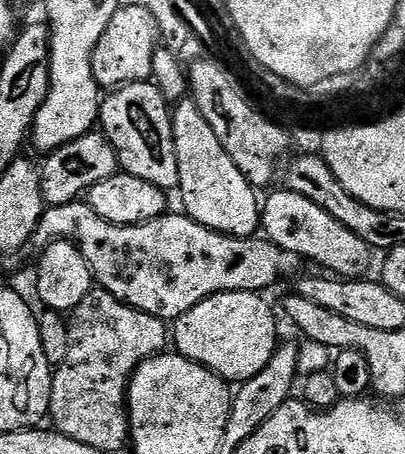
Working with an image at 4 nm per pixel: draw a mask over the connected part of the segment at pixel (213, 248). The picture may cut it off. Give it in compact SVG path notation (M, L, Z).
M87 202L50 206L39 219L33 244L34 247L37 246L36 249L42 250L57 240L71 241L84 256L98 287L145 314L160 316L165 322L183 316L193 310L193 306L197 306L205 298L217 295L218 292L259 294L264 291L262 288L273 287L279 276L298 277L304 271L302 268L305 267L305 261L302 256L289 250L281 250L269 239L226 236L201 226L186 214L171 215L164 214L143 224L115 225L99 217Z

